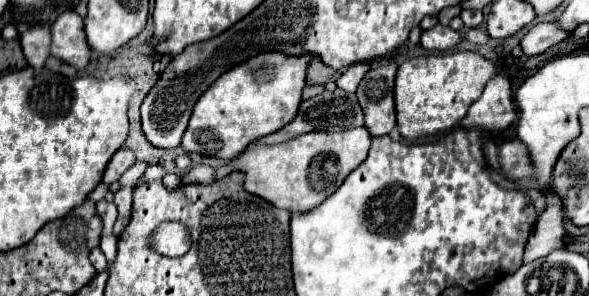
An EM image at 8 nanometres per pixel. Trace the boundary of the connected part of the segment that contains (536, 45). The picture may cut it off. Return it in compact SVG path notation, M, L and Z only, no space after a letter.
M548 22L548 24L534 24L524 38L520 40L520 48L524 52L524 56L534 56L534 54L542 54L544 50L548 50L550 46L562 42L568 36L568 32L560 30L556 24Z

